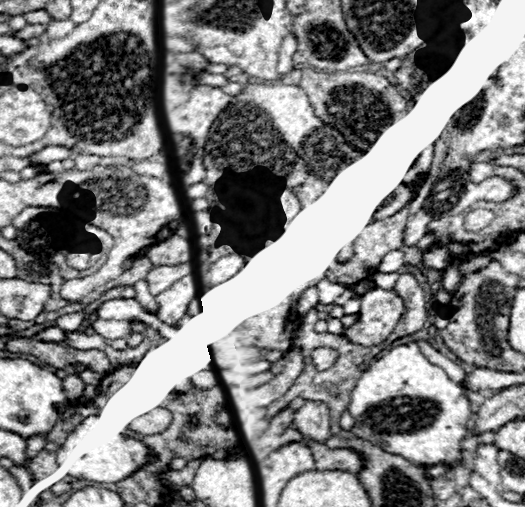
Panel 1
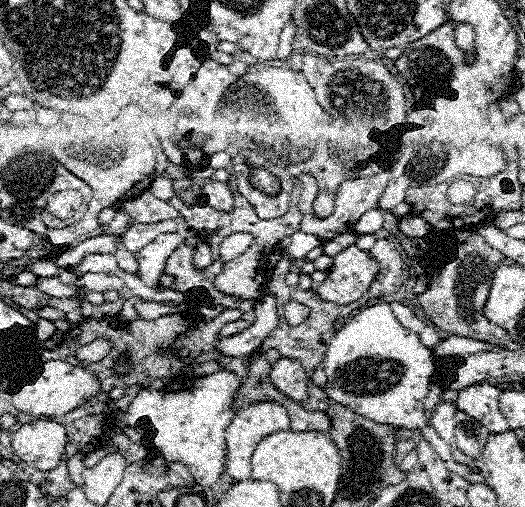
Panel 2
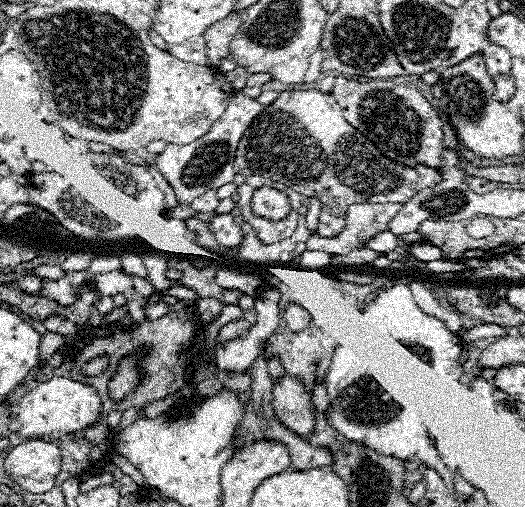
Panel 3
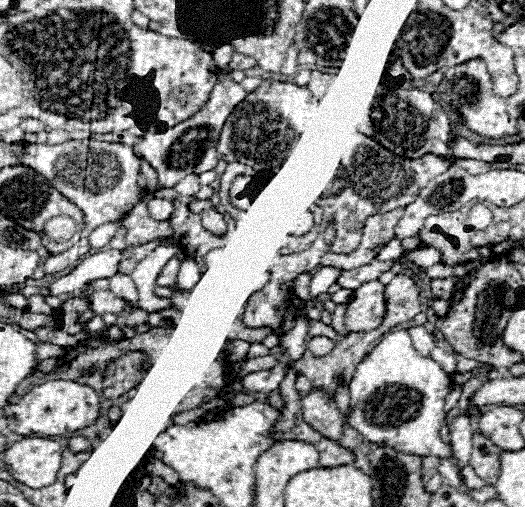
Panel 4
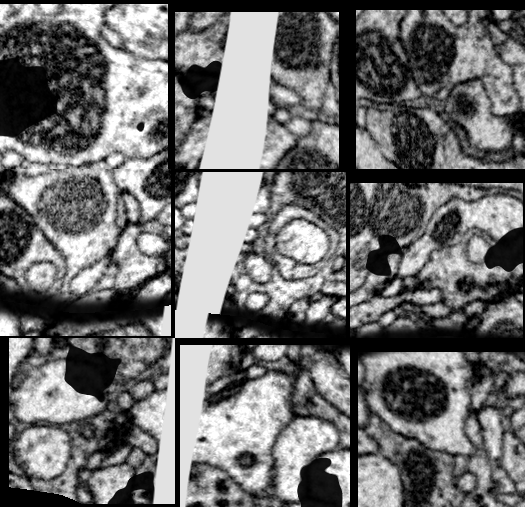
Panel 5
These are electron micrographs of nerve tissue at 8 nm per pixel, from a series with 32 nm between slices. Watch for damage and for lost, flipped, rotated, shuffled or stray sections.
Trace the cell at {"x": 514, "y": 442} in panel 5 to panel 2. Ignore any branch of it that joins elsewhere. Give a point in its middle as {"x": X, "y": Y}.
{"x": 471, "y": 437}

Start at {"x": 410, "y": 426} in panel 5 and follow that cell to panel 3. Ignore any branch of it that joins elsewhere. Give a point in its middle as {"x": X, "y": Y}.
{"x": 377, "y": 390}

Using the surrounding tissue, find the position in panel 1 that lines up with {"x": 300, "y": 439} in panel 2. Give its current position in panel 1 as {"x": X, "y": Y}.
{"x": 324, "y": 478}

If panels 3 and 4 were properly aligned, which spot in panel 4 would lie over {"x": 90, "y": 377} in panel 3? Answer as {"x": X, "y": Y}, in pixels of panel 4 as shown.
{"x": 85, "y": 380}

